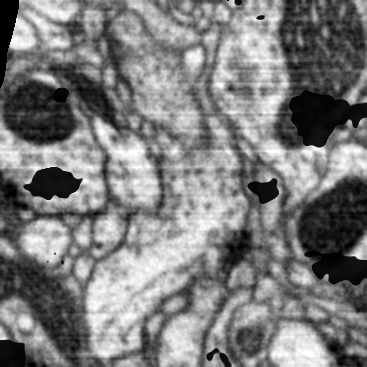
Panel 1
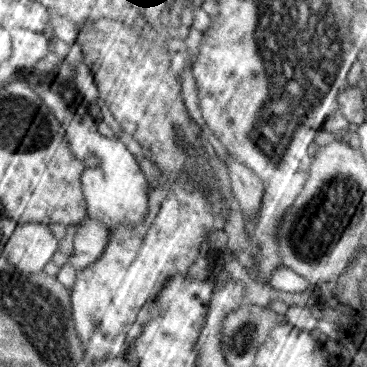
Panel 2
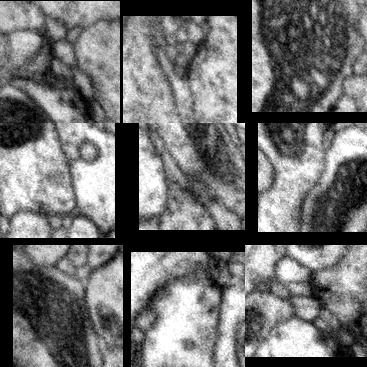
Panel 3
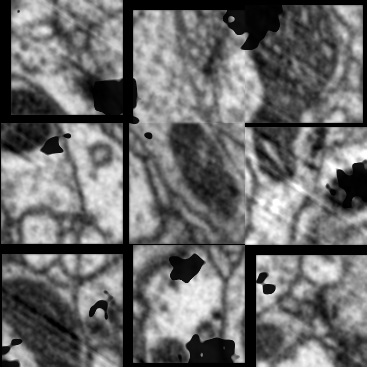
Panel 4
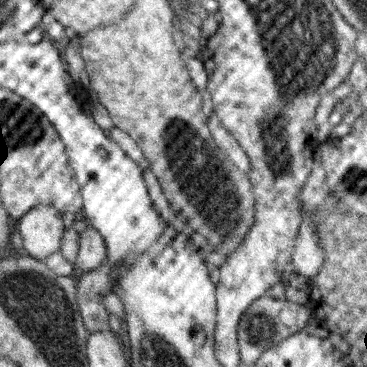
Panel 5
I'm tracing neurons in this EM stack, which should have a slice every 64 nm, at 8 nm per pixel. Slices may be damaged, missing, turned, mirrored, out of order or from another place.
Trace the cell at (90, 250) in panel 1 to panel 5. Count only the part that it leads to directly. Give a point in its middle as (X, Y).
(92, 252)

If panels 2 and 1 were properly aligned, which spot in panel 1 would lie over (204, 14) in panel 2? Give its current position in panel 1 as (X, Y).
(227, 8)

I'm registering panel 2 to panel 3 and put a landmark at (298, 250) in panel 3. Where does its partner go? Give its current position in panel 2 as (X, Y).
(298, 260)

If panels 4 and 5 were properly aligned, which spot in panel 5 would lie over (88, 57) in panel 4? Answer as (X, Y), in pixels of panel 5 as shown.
(77, 65)

